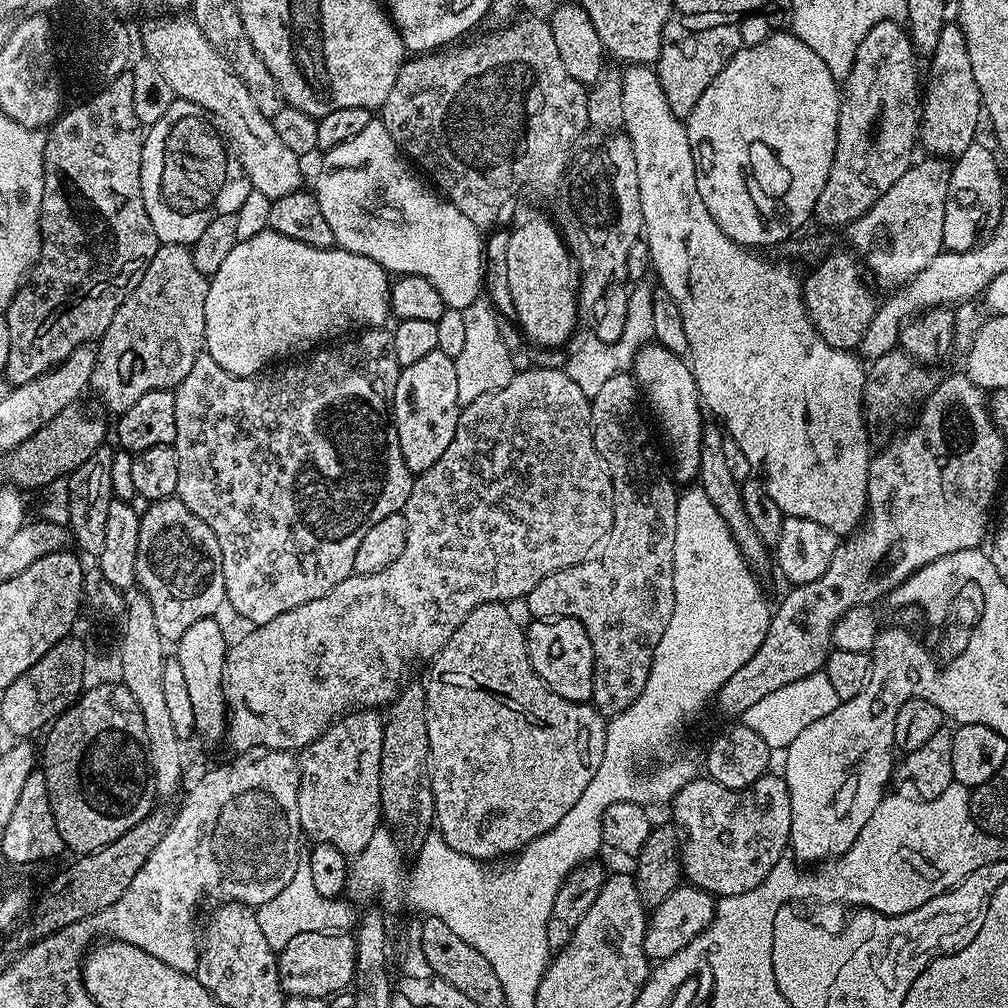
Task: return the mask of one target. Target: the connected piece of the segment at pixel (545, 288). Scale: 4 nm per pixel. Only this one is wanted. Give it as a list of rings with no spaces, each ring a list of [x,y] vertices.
[[[544,216],[519,220],[515,221],[516,229],[509,234],[508,245],[504,248],[508,296],[512,299],[515,319],[523,335],[544,348],[556,348],[571,338],[576,320],[578,324],[578,280],[574,275],[574,256],[561,229],[553,221],[552,225]]]

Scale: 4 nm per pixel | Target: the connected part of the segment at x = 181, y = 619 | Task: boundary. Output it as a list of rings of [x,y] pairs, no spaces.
[[[178,498],[153,500],[148,509],[140,512],[140,529],[138,530],[138,554],[136,555],[136,584],[139,591],[147,596],[154,612],[154,623],[158,634],[164,642],[175,642],[182,638],[182,633],[198,618],[216,616],[219,608],[226,604],[224,579],[222,578],[222,550],[214,530],[198,518]]]

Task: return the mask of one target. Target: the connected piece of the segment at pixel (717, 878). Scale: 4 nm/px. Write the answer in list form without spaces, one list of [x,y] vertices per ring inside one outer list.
[[[772,775],[759,776],[748,788],[727,788],[711,778],[693,778],[681,784],[680,793],[672,797],[670,807],[671,819],[682,833],[679,858],[682,876],[687,883],[719,898],[754,890],[754,886],[768,879],[772,867],[790,848],[790,790],[783,775]]]

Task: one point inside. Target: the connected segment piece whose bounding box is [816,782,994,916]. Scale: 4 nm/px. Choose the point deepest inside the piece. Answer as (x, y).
(912, 850)

